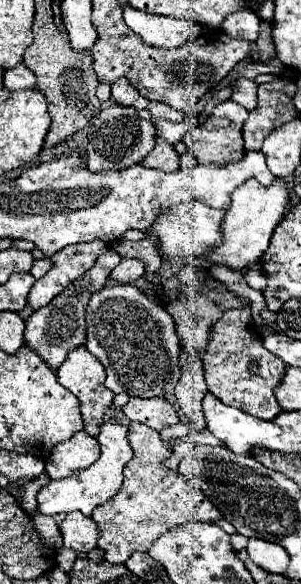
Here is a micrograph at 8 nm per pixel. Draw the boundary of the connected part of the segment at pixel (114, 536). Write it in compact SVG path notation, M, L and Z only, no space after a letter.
M131 423L127 439L131 441L133 459L127 463L127 469L123 471L125 475L123 485L119 493L111 497L111 501L105 501L105 505L99 505L93 509L93 519L99 525L99 549L103 549L105 559L109 563L125 563L135 551L147 551L161 533L181 523L187 523L187 521L211 523L215 519L221 519L221 513L211 505L211 501L207 501L207 497L203 497L203 491L199 487L191 487L191 483L187 483L179 471L171 471L163 467L163 461L171 455L171 449L161 441L157 431L153 431L143 423Z

